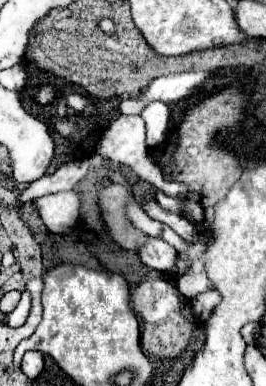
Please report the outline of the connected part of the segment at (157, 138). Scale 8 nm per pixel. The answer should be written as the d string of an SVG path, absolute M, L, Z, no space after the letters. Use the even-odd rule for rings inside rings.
M151 102L149 106L145 106L141 116L147 124L147 146L161 144L165 140L165 134L167 134L167 128L169 128L169 118L171 118L167 104Z

